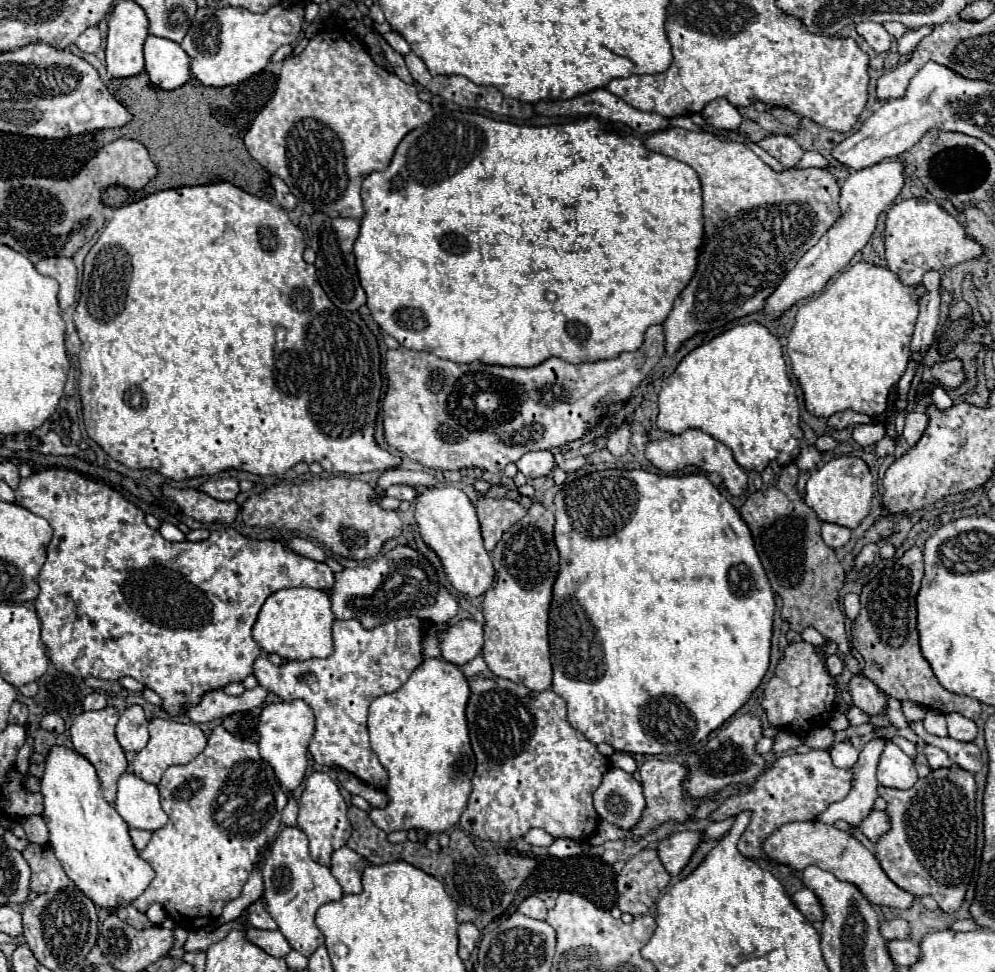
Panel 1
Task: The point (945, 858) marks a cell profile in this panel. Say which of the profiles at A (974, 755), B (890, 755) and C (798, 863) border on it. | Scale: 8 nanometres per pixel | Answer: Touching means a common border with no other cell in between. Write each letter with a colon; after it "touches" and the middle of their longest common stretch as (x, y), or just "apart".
A: touches (962, 768)
B: touches (897, 787)
C: touches (890, 878)

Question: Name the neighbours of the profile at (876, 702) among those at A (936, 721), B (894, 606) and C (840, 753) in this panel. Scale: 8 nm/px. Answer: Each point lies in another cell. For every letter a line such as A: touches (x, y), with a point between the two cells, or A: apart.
A: apart
B: touches (873, 682)
C: apart

